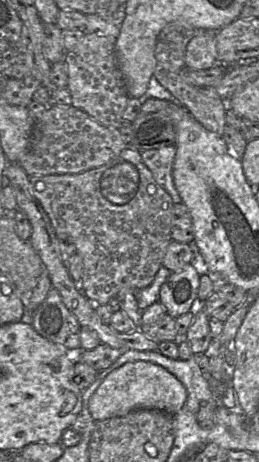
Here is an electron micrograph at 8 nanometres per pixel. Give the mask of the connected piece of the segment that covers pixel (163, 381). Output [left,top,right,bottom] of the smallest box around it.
[89,361,187,421]

